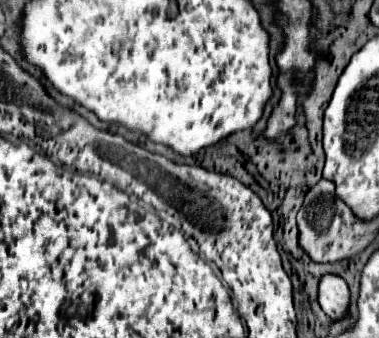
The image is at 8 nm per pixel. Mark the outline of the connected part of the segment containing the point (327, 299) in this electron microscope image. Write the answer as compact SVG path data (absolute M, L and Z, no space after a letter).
M327 274L319 282L319 304L331 320L343 320L349 312L349 288L343 278Z

